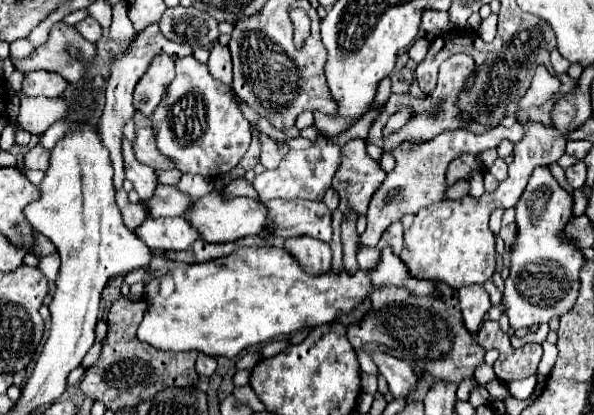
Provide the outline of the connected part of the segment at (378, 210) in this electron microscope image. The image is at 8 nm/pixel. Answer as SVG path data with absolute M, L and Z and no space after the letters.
M514 123L512 129L506 127L494 127L482 135L474 135L472 131L466 129L456 129L456 131L446 131L440 133L438 137L434 137L428 143L422 143L418 147L414 147L412 151L404 151L404 149L396 149L394 157L396 157L396 167L392 173L386 175L384 183L380 185L380 189L372 195L370 207L368 207L368 227L364 231L364 235L358 241L358 249L360 247L376 247L376 243L380 241L380 235L384 233L384 229L388 225L392 225L394 221L402 219L406 213L418 213L422 207L428 207L436 201L444 199L444 191L446 191L446 167L450 165L450 161L454 161L456 157L460 157L462 153L471 153L476 155L482 151L496 147L494 141L502 141L508 139L512 143L520 141L520 123Z

